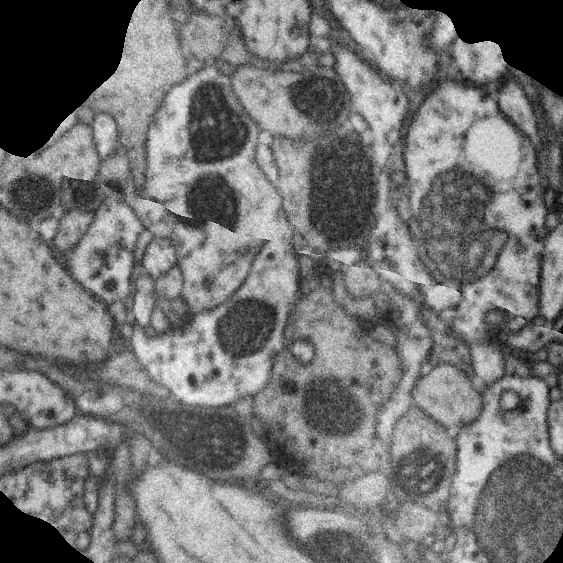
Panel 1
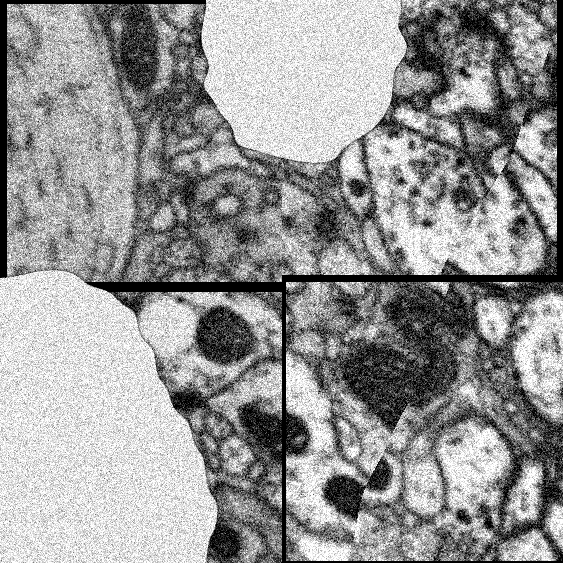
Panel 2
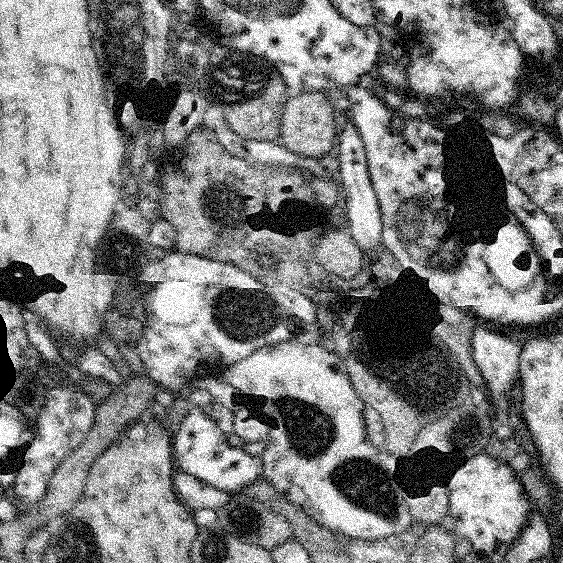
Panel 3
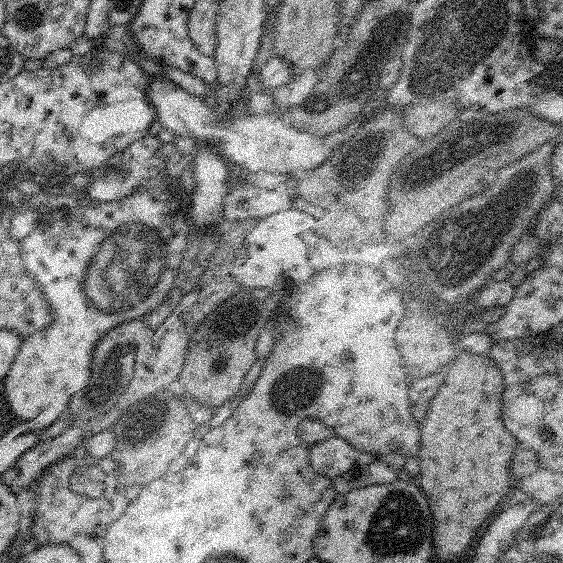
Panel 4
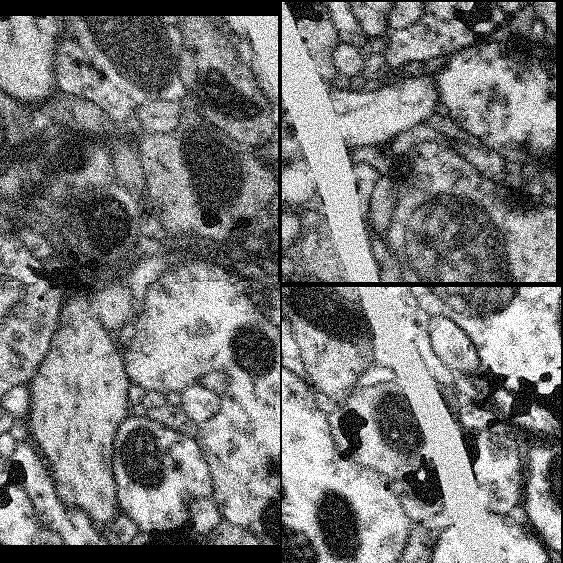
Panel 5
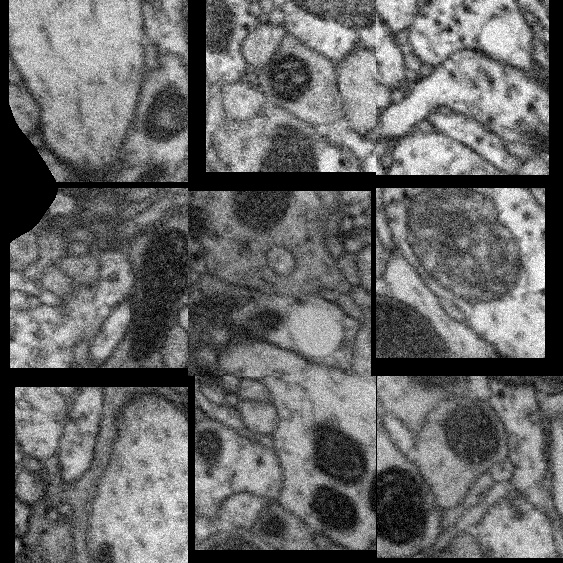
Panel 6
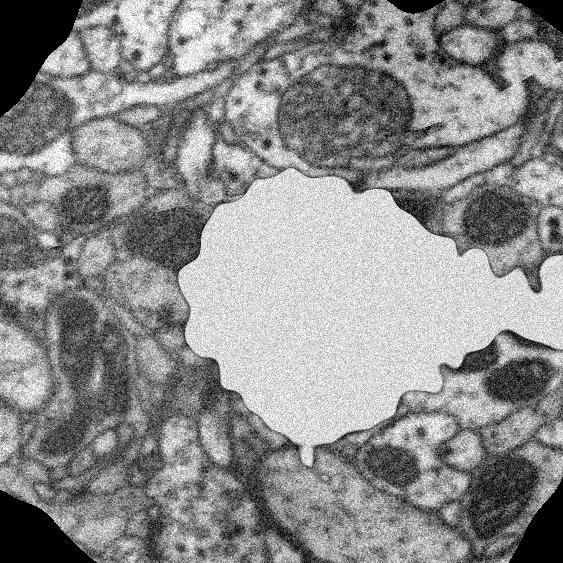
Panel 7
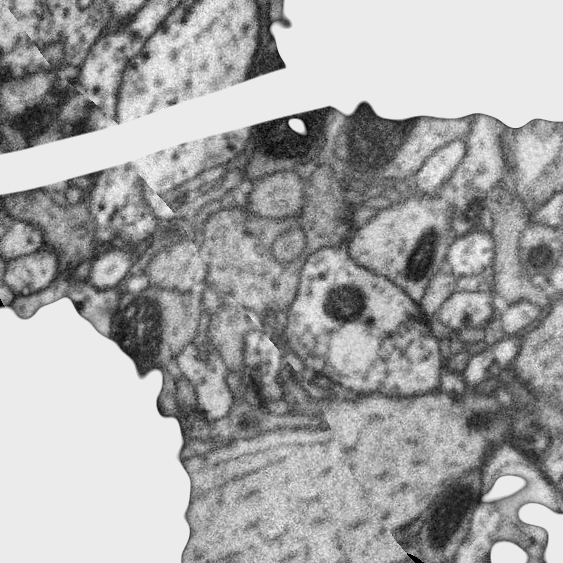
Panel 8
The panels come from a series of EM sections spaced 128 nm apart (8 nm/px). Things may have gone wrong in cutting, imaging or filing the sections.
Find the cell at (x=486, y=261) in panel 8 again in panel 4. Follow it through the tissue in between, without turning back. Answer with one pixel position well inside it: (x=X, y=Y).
(x=331, y=459)

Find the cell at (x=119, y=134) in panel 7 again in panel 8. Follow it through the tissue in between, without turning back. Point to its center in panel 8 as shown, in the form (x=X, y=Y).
(x=182, y=265)

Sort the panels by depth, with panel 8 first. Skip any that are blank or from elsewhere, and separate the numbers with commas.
8, 2, 3, 1, 6, 7, 5, 4

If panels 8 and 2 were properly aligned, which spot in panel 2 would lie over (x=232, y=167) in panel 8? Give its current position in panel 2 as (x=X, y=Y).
(x=371, y=237)

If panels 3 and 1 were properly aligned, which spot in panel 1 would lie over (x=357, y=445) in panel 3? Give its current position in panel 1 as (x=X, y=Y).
(x=237, y=172)

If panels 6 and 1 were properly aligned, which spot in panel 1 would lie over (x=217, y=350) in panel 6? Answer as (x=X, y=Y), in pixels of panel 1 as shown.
(x=196, y=339)

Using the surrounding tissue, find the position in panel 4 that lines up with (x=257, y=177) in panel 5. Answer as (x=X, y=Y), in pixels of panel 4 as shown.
(x=307, y=174)

